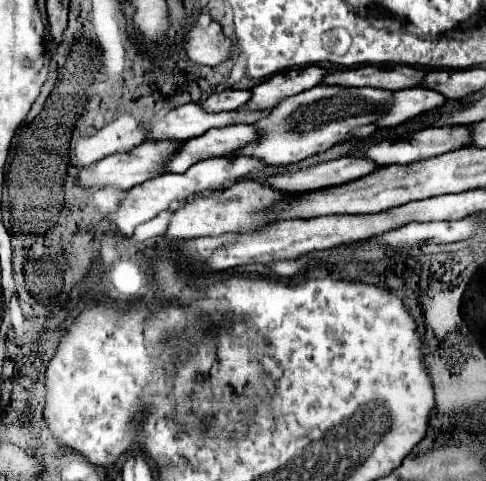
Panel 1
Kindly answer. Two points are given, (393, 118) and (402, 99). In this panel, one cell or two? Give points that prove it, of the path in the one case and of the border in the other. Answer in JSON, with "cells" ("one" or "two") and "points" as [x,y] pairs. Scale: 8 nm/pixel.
{"cells":"one","points":[[398,110]]}

